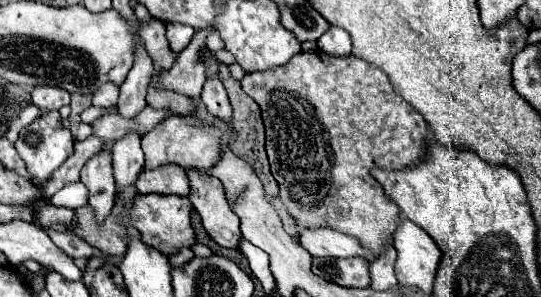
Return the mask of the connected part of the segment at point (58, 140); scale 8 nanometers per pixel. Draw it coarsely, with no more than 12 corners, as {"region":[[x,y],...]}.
{"region":[[58,111],[20,131],[16,151],[34,181],[48,181],[72,155]]}

